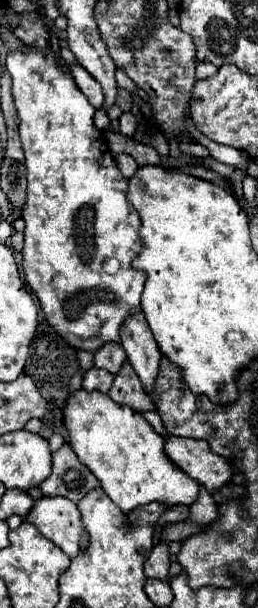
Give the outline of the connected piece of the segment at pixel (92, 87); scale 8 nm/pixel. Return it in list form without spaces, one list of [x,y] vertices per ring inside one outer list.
[[[69,64],[69,66],[71,66],[71,72],[75,76],[75,82],[77,82],[79,90],[87,96],[87,100],[91,102],[91,106],[95,110],[99,110],[101,104],[103,104],[103,90],[101,90],[101,86],[93,80],[91,74],[85,72],[83,66],[79,66],[79,64]]]

